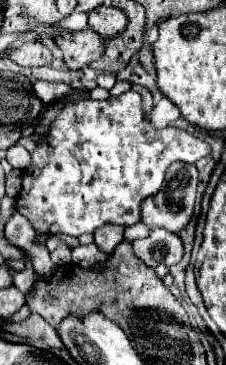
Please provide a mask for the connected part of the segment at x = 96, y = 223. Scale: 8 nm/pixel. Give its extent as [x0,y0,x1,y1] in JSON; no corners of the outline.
[16,92,210,236]

